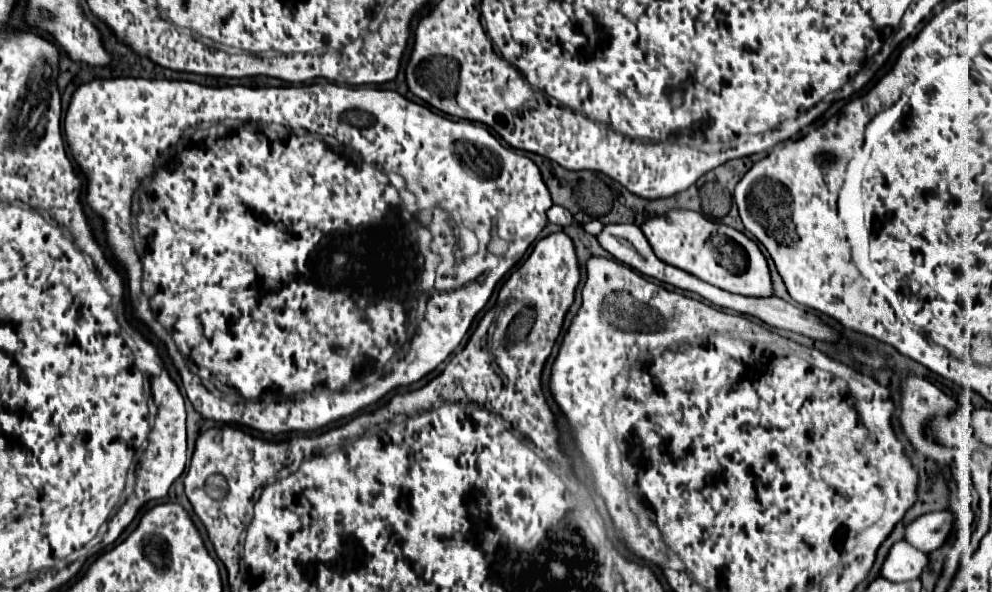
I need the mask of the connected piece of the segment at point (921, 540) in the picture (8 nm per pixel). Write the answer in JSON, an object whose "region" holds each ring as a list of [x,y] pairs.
{"region":[[[951,511],[925,513],[907,527],[905,539],[917,549],[931,553],[945,543],[947,535],[953,529],[953,523],[955,523],[955,515]]]}

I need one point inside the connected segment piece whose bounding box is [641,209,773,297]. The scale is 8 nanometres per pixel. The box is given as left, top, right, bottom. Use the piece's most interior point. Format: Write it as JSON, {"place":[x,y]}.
{"place":[713,252]}

